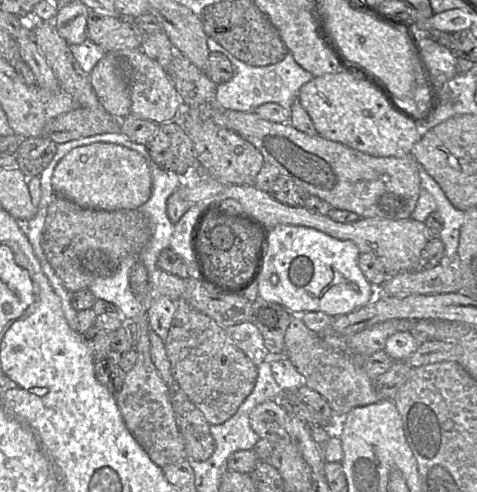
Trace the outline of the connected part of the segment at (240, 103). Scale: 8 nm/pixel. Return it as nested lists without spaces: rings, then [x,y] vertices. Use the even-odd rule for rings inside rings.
[[[207,37],[207,46],[209,52],[220,52],[225,55],[233,67],[233,77],[216,87],[215,105],[221,109],[254,112],[257,107],[272,102],[291,113],[292,104],[298,100],[300,88],[314,78],[312,73],[303,69],[295,61],[290,51],[278,63],[267,66],[250,66],[234,57],[210,37]]]

